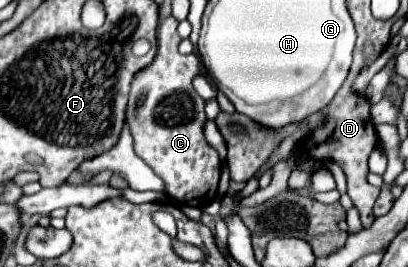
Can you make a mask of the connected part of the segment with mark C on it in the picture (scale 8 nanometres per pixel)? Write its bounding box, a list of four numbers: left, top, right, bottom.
[127,17,222,209]

